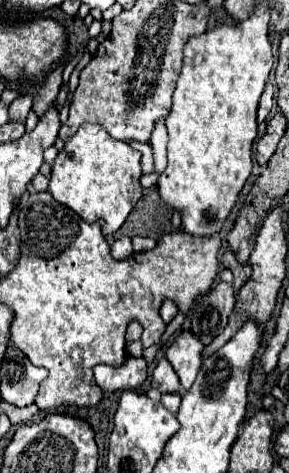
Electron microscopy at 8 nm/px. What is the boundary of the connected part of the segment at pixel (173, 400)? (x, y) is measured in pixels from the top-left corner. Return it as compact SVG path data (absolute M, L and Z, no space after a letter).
M168 393L168 395L162 395L162 405L170 411L170 413L178 413L178 407L180 407L180 399L182 399L182 393Z

